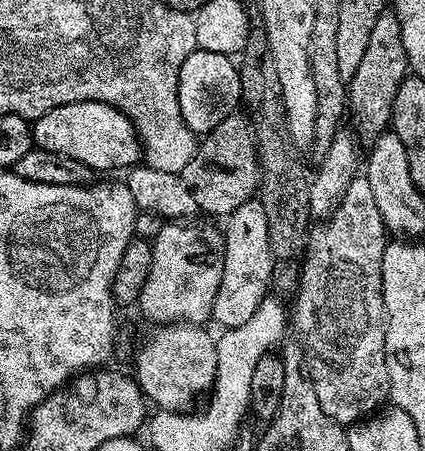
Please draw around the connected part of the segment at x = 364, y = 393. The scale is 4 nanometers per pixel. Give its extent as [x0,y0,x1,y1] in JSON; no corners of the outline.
[292,175,390,427]

